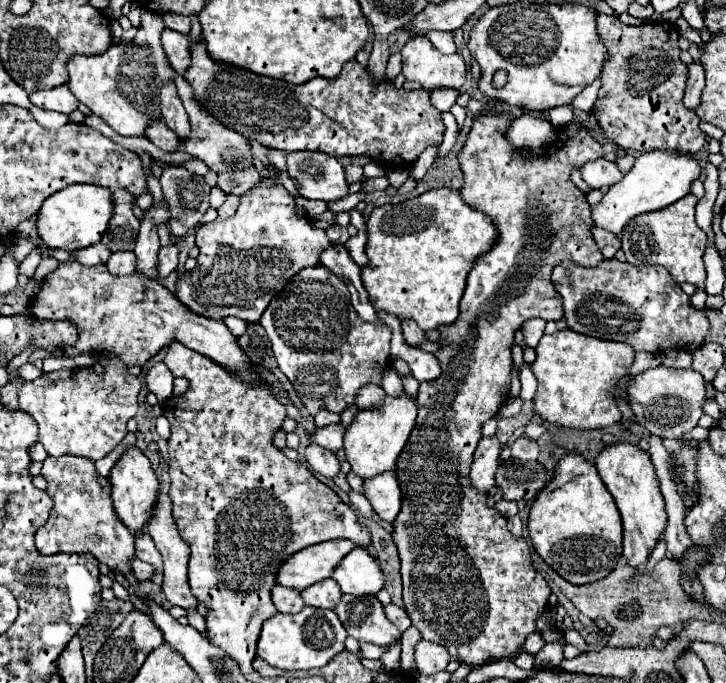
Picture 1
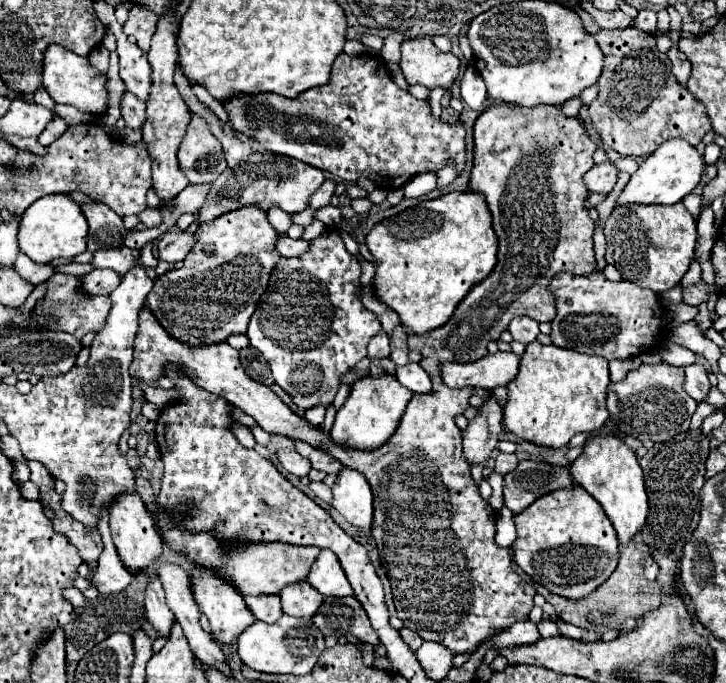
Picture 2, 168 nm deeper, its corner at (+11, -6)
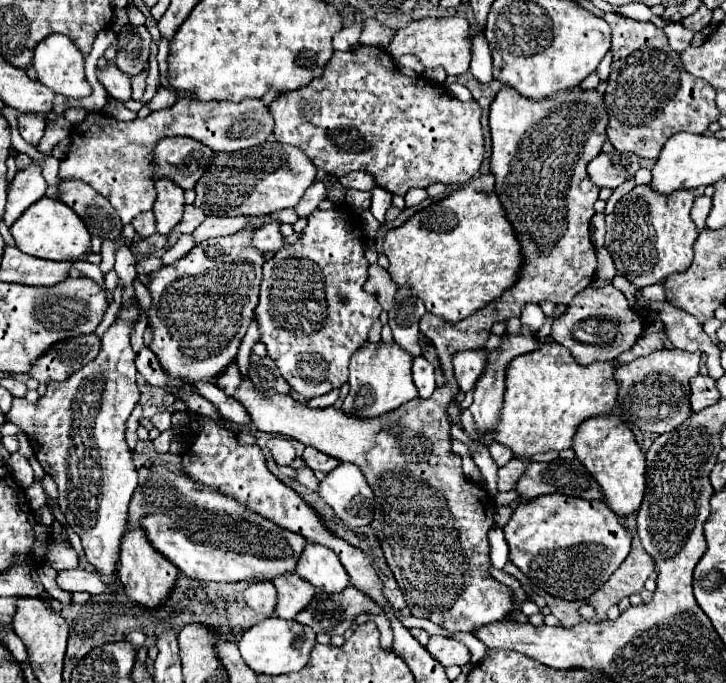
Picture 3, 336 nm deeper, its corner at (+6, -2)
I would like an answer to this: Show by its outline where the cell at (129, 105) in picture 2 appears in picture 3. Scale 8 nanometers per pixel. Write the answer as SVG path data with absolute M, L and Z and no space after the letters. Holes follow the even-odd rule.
M110 62L104 70L98 72L98 80L102 82L102 86L108 90L108 94L120 102L128 102L132 100L132 82L130 76L124 74L122 70L118 70L118 66L114 62Z

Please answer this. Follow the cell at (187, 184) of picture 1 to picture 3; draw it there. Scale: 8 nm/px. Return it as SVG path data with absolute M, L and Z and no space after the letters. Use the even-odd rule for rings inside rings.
M148 210L148 212L138 214L138 216L132 220L132 226L134 226L134 230L136 230L142 238L152 236L152 234L156 232L156 218L154 218L154 212Z

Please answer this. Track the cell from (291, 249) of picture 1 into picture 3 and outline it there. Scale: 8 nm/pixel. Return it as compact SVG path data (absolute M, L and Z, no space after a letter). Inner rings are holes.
M244 226L236 234L210 238L208 242L202 242L202 246L194 246L180 262L152 272L152 282L148 284L152 294L148 322L154 328L154 340L150 342L150 350L158 356L168 376L180 378L182 382L212 382L214 374L222 372L226 364L236 358L238 346L254 320L262 266L266 262L264 252L252 246L252 236L256 230L258 228L254 226Z

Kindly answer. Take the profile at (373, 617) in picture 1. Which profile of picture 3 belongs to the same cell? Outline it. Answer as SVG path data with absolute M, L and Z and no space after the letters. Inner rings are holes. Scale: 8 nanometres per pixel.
M348 586L340 594L320 592L316 600L310 602L298 616L296 622L310 626L316 634L344 634L352 628L358 614L380 614L382 608L376 602L370 602L358 588Z

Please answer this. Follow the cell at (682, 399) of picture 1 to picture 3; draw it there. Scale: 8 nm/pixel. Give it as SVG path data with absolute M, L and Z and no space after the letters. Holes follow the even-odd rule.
M658 350L648 356L636 358L614 370L614 380L618 384L618 406L622 420L630 428L650 434L666 434L680 426L692 416L690 408L690 378L698 374L700 352L684 350Z

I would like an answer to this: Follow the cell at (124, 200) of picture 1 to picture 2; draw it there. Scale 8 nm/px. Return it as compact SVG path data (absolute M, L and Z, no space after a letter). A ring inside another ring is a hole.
M101 202L81 204L81 210L89 224L87 250L95 252L101 248L119 248L123 246L127 230L123 228L121 218Z

